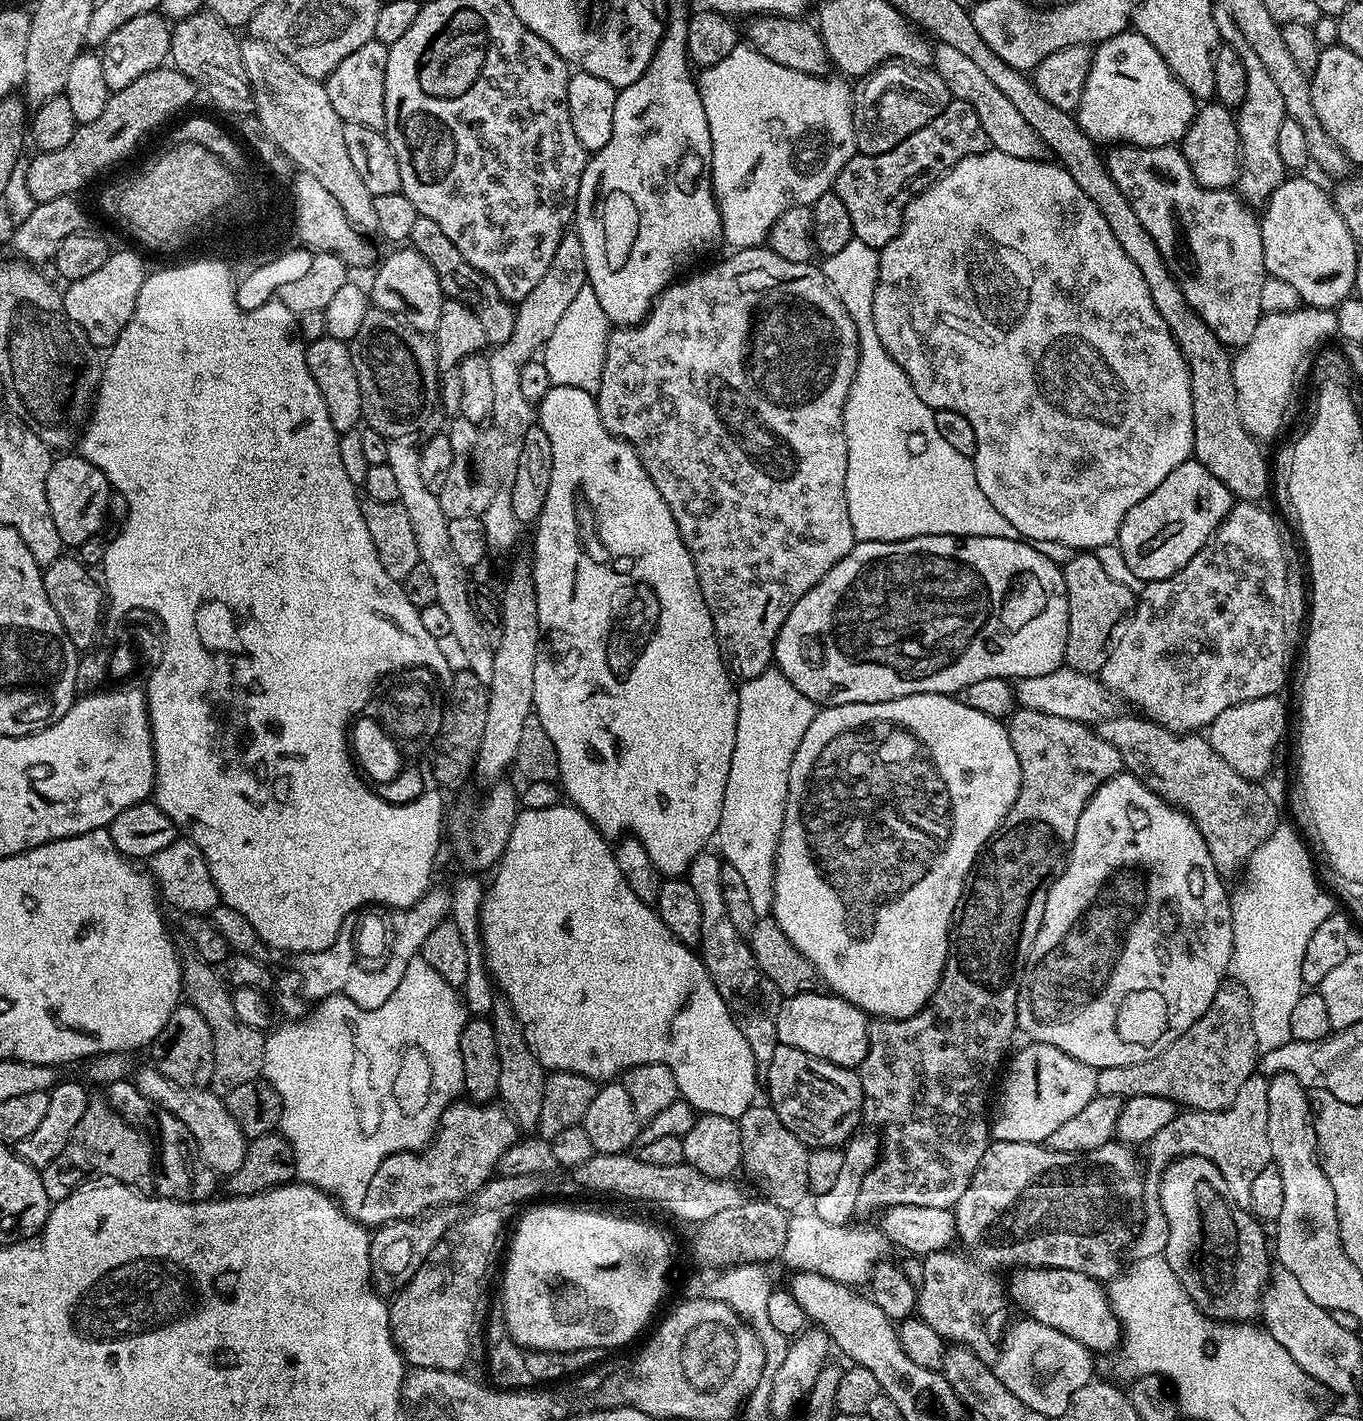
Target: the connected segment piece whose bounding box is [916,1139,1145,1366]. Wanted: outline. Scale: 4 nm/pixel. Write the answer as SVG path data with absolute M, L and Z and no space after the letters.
M993 1139L989 1143L986 1154L982 1154L982 1162L978 1162L978 1170L974 1178L970 1178L970 1186L966 1186L966 1191L962 1198L954 1206L956 1218L956 1235L958 1244L964 1249L961 1252L955 1250L945 1250L930 1253L923 1257L922 1282L918 1285L916 1294L916 1312L919 1319L926 1322L926 1326L931 1326L933 1330L938 1330L938 1334L946 1342L953 1345L968 1348L982 1362L995 1366L1000 1353L1000 1341L1004 1339L1006 1329L1009 1327L1008 1308L1010 1309L1010 1297L1006 1291L1006 1284L996 1277L996 1272L992 1268L1010 1268L1009 1270L1021 1270L1025 1268L1061 1268L1062 1270L1081 1271L1082 1274L1089 1275L1090 1278L1101 1282L1108 1282L1121 1271L1120 1255L1125 1255L1126 1249L1132 1243L1133 1236L1141 1227L1140 1219L1144 1216L1144 1176L1142 1164L1136 1161L1136 1156L1131 1147L1119 1142L1109 1142L1106 1146L1098 1146L1098 1150L1089 1152L1059 1152L1044 1144L1031 1144L1030 1142L1006 1142L1005 1140Z

